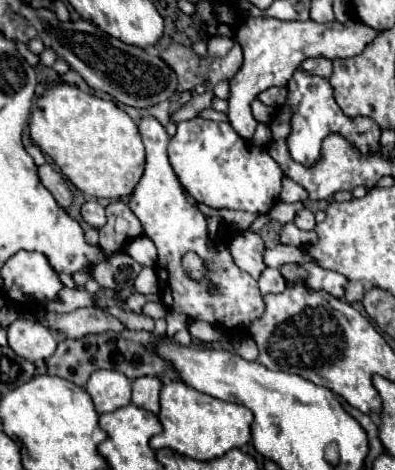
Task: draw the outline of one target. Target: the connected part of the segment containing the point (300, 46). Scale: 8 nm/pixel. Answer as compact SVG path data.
M245 19L237 31L235 41L243 47L243 65L229 81L229 109L227 117L231 127L243 137L251 139L257 127L257 121L251 113L251 103L257 95L269 87L285 87L295 73L295 69L311 57L325 59L343 59L359 55L373 39L377 37L375 29L367 29L367 25L359 21L347 23L327 23L315 25L315 21L279 21L279 19Z

